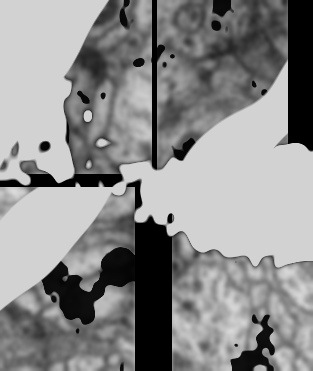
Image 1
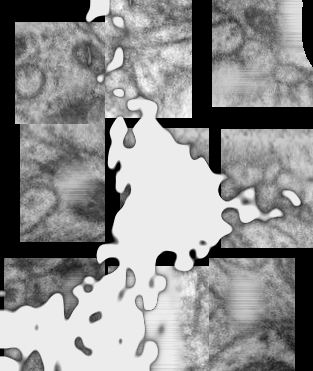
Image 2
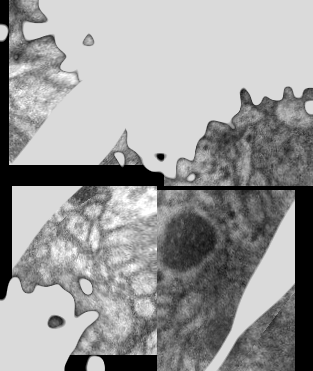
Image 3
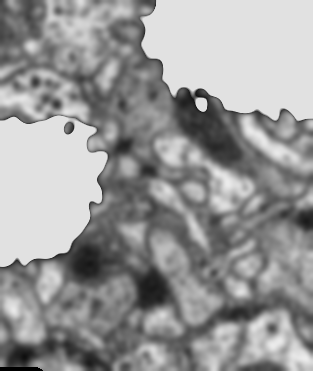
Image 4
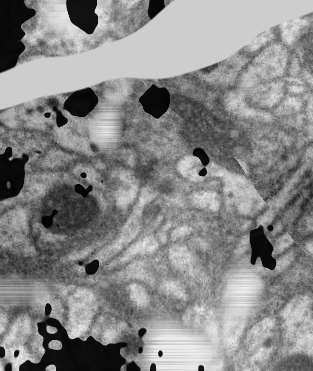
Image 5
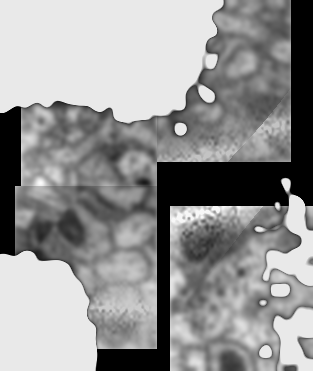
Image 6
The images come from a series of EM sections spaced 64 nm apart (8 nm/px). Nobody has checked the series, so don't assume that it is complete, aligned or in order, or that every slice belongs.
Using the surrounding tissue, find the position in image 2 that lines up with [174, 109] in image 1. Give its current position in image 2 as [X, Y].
[63, 154]

